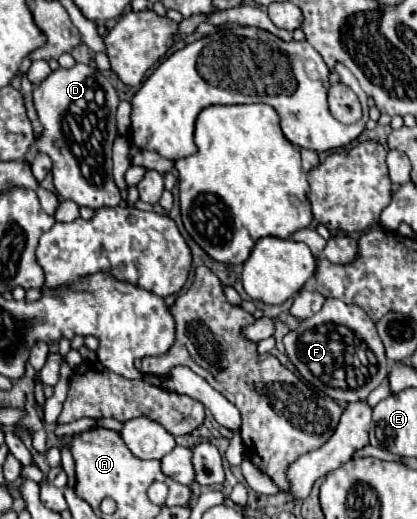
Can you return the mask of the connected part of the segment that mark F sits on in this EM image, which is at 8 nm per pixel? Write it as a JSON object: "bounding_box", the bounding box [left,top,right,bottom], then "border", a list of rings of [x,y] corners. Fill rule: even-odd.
{"bounding_box":[283,299,387,401],"border":[[[325,299],[319,313],[299,323],[295,331],[289,331],[283,339],[287,357],[297,367],[301,377],[305,377],[313,387],[323,391],[325,395],[333,397],[335,401],[361,401],[367,399],[367,395],[381,385],[381,381],[387,377],[387,361],[385,361],[385,349],[381,345],[381,339],[377,335],[377,329],[371,321],[371,317],[357,305],[347,305],[339,299]]]}

